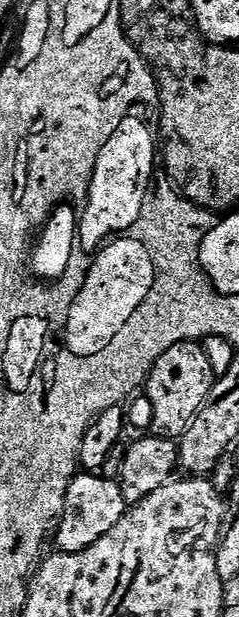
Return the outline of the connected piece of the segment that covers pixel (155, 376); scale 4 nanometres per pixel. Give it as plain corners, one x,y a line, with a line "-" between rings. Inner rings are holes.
198,342
176,344
171,349
164,350
164,354
160,355
159,360
152,366
145,381
144,393
146,392
147,398
150,399
155,433
167,438
181,437
204,406
210,388
214,385
216,371
214,372
214,364
202,346

